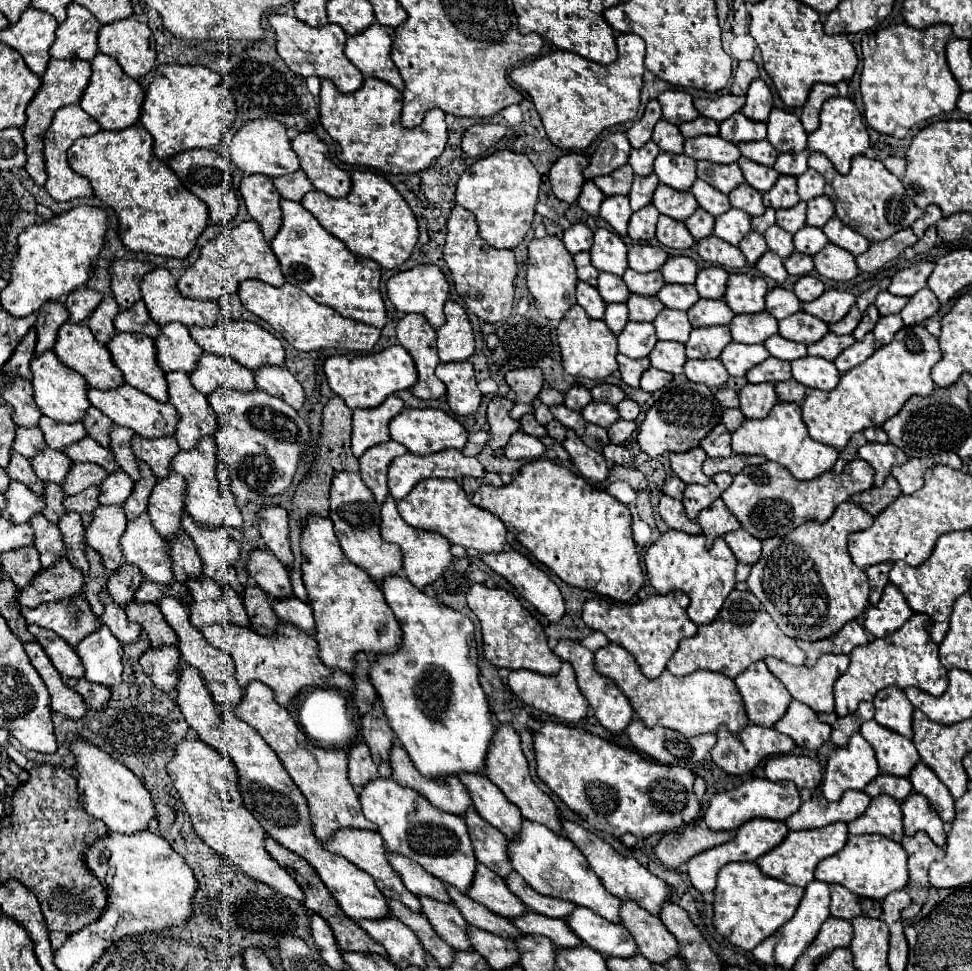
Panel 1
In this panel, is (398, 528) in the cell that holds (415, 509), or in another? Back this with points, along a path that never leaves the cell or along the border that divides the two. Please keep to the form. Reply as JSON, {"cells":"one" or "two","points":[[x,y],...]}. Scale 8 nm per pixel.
{"cells":"two","points":[[397,502],[397,508],[399,514],[401,515],[401,518],[404,518],[413,528],[439,533],[441,534],[441,536],[444,536],[452,545]]}

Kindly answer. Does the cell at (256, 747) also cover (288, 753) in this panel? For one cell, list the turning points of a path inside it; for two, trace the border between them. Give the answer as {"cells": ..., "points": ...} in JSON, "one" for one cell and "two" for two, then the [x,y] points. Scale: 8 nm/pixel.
{"cells":"two","points":[[245,722],[255,728],[263,737],[263,740],[266,740],[267,744],[273,748],[293,781]]}

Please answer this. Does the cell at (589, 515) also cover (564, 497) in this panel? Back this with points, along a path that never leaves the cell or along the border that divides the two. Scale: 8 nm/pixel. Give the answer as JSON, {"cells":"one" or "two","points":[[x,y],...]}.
{"cells":"one","points":[[577,506]]}

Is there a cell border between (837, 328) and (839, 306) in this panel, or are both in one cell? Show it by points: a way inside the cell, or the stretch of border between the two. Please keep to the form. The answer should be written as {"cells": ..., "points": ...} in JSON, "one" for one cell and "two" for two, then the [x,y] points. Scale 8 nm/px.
{"cells":"two","points":[[828,325],[835,322],[839,322],[839,320],[842,320],[847,315],[847,312],[849,312],[849,310],[854,305],[856,305]]}

